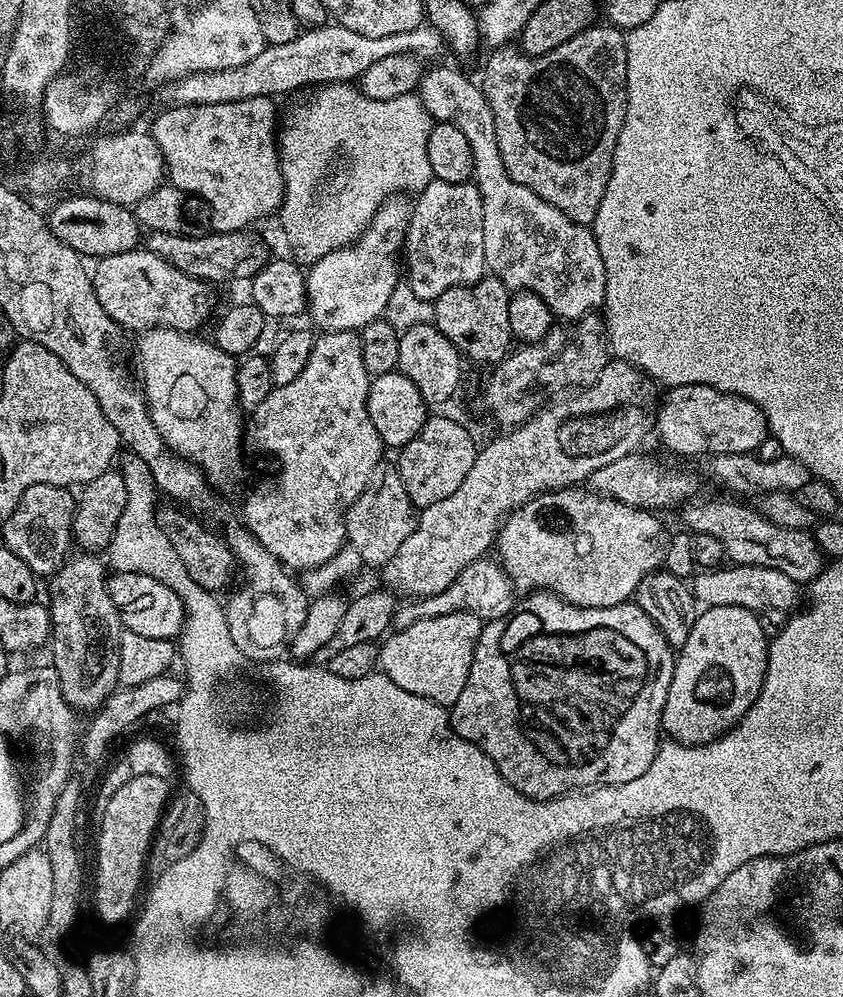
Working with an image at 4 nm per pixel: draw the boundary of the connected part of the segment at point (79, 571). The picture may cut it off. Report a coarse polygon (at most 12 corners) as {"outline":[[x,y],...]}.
{"outline":[[105,561],[50,580],[50,664],[92,714],[118,688],[120,611]]}

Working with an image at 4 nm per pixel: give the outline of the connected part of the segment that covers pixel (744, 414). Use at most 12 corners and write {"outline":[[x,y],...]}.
{"outline":[[671,386],[654,432],[680,454],[752,454],[762,410],[714,386]]}

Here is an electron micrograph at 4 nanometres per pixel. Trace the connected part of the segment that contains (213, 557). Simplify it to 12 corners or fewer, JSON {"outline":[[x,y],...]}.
{"outline":[[174,502],[156,521],[187,574],[222,592],[238,572],[219,533]]}

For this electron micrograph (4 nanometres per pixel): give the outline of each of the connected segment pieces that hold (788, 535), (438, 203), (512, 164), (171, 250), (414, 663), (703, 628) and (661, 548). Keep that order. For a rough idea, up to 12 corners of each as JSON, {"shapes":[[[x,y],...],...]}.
{"shapes":[[[739,499],[683,505],[683,527],[722,542],[732,564],[811,582],[815,535]],[[434,178],[414,201],[406,282],[434,302],[485,275],[482,194]],[[626,36],[484,64],[502,162],[591,225],[626,118]],[[250,230],[148,232],[143,247],[182,274],[250,280],[267,264]],[[422,618],[383,637],[379,671],[451,709],[482,620]],[[704,608],[678,650],[662,728],[708,744],[762,690],[770,637]],[[584,486],[504,517],[512,587],[631,601],[663,565],[659,515]]]}

